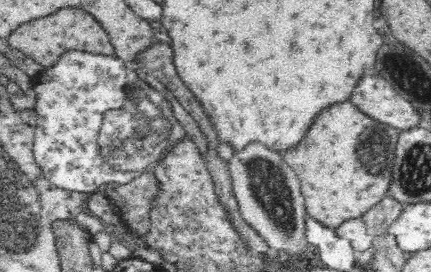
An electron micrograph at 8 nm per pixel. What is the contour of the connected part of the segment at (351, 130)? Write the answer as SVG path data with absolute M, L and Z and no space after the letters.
M349 99L324 107L298 145L282 151L286 163L298 174L305 211L334 228L348 217L360 217L386 197L400 132L366 115Z

